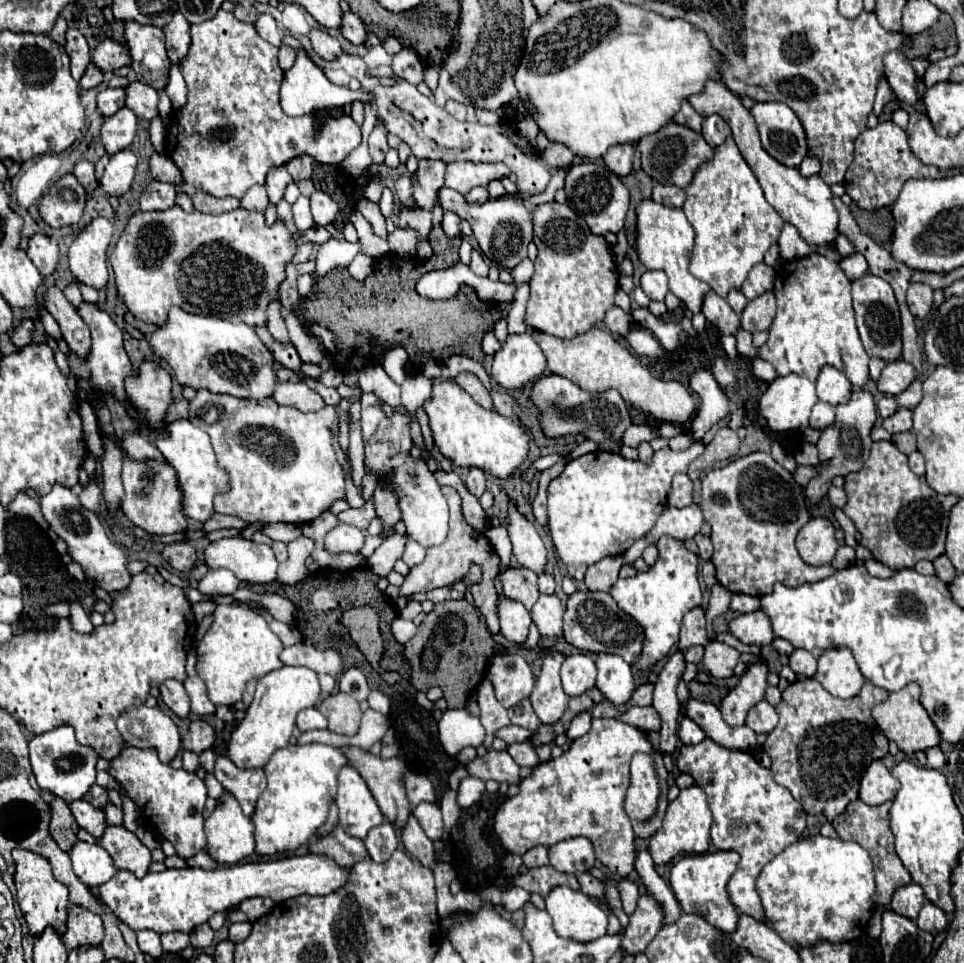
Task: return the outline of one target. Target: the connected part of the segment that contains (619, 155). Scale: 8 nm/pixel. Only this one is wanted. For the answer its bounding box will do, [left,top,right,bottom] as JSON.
[603,144,635,176]

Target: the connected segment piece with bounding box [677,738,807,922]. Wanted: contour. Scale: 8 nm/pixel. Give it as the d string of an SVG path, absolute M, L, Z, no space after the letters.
M709 738L693 746L683 746L677 756L677 768L697 778L697 786L707 794L713 812L711 840L715 848L737 850L741 854L737 870L729 882L731 902L741 912L753 914L753 918L765 922L761 900L755 892L755 880L769 860L773 860L785 846L797 842L803 834L807 816L801 804L789 794L789 790L773 780L769 768L759 766L751 752L725 750Z

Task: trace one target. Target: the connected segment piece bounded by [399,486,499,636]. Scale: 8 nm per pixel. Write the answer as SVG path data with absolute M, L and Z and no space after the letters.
M443 486L443 496L445 496L445 500L449 504L449 512L451 512L447 540L441 546L429 548L427 558L421 564L417 564L415 568L411 568L409 576L405 578L403 586L399 588L399 596L411 598L413 594L419 594L419 592L429 592L433 588L449 586L449 584L461 580L467 574L467 570L471 568L471 564L479 564L479 566L483 566L483 582L469 586L469 590L473 594L475 606L481 610L481 614L487 620L487 628L489 628L491 636L497 636L499 634L499 616L497 616L497 606L495 606L497 592L495 592L493 584L495 584L495 576L499 574L499 556L493 552L493 548L491 548L489 540L485 538L485 534L473 530L465 522L465 518L461 514L461 496L457 494L457 490L451 488L451 486Z

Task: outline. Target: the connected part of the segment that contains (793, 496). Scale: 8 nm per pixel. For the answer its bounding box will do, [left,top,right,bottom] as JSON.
[701,452,835,598]

